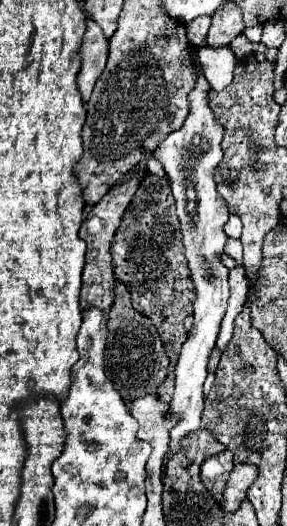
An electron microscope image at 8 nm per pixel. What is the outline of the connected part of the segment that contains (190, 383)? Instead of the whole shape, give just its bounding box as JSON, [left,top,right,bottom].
[153,49,229,467]

